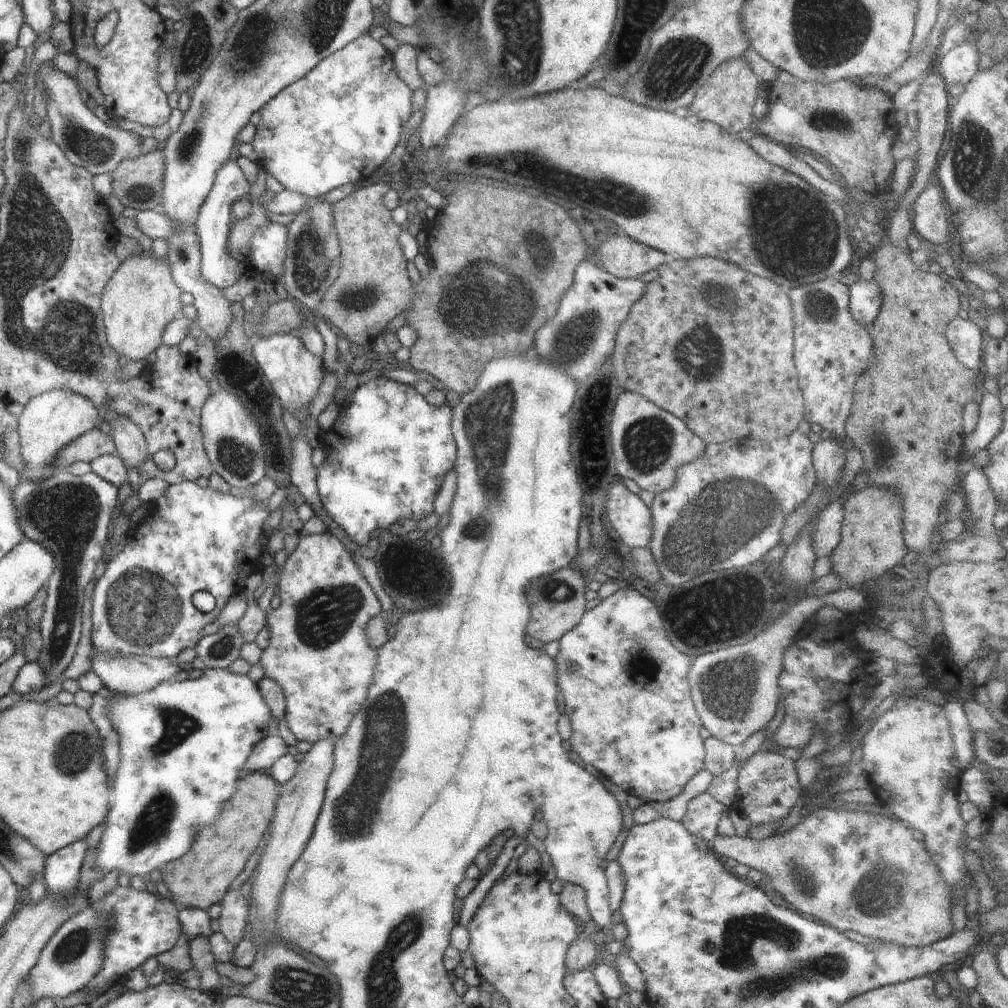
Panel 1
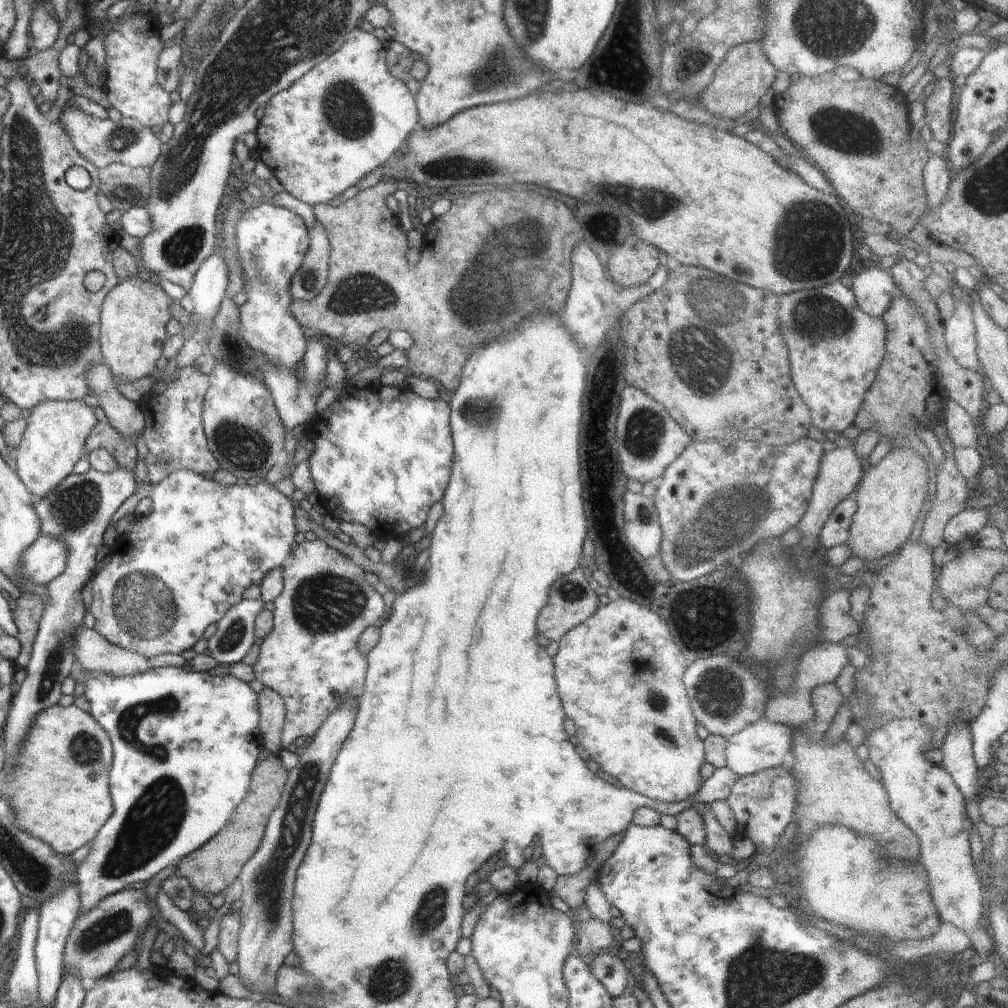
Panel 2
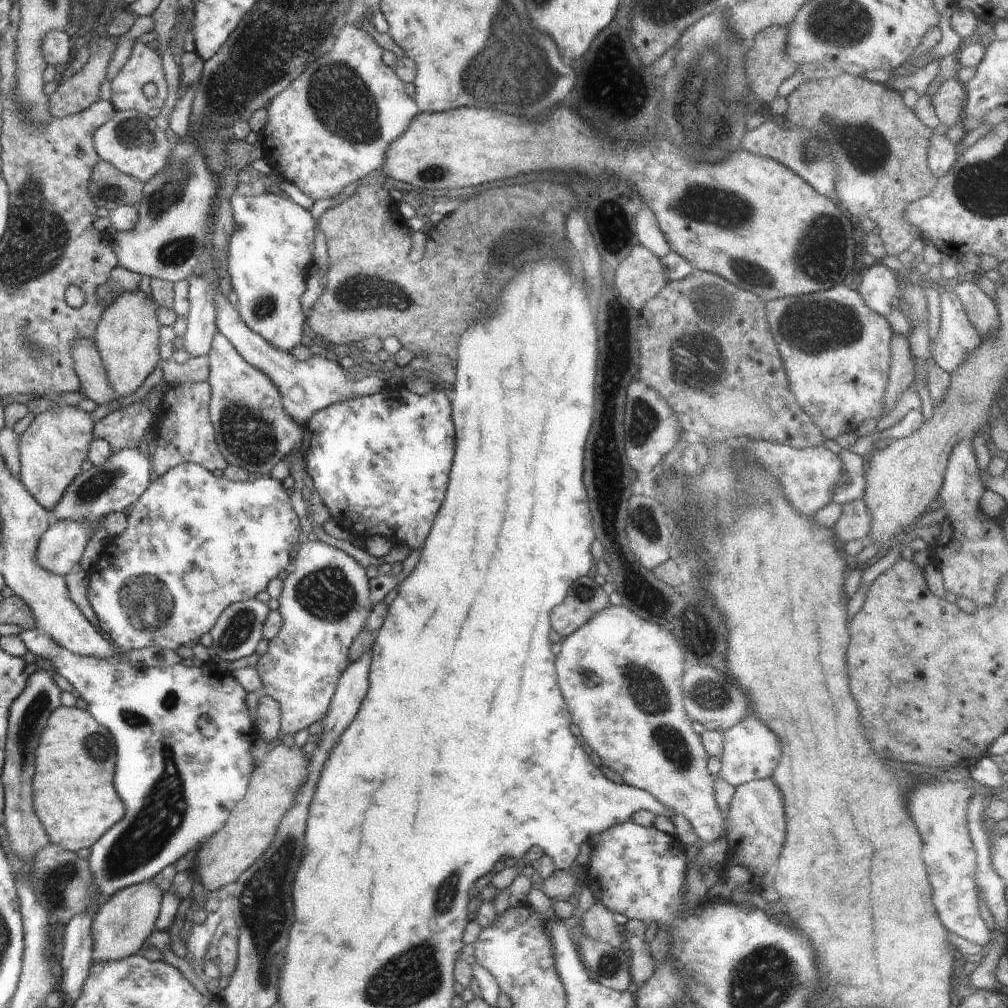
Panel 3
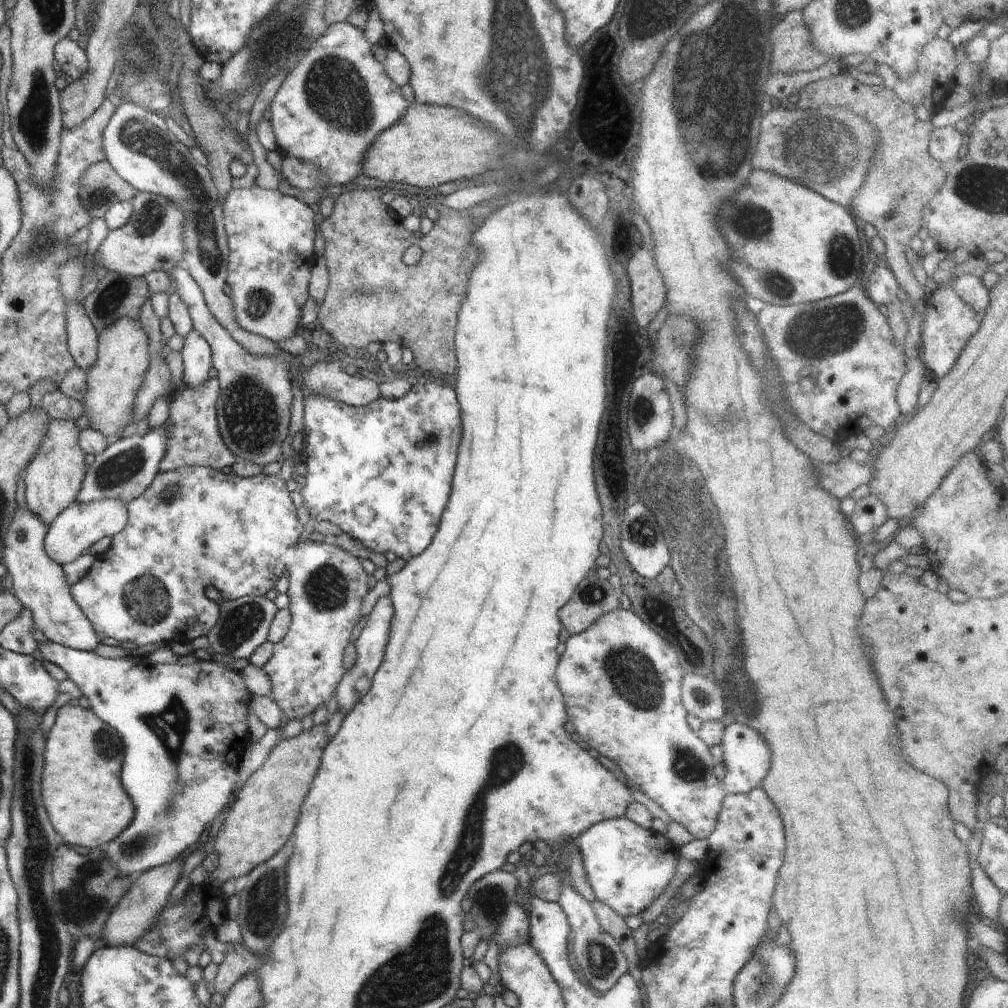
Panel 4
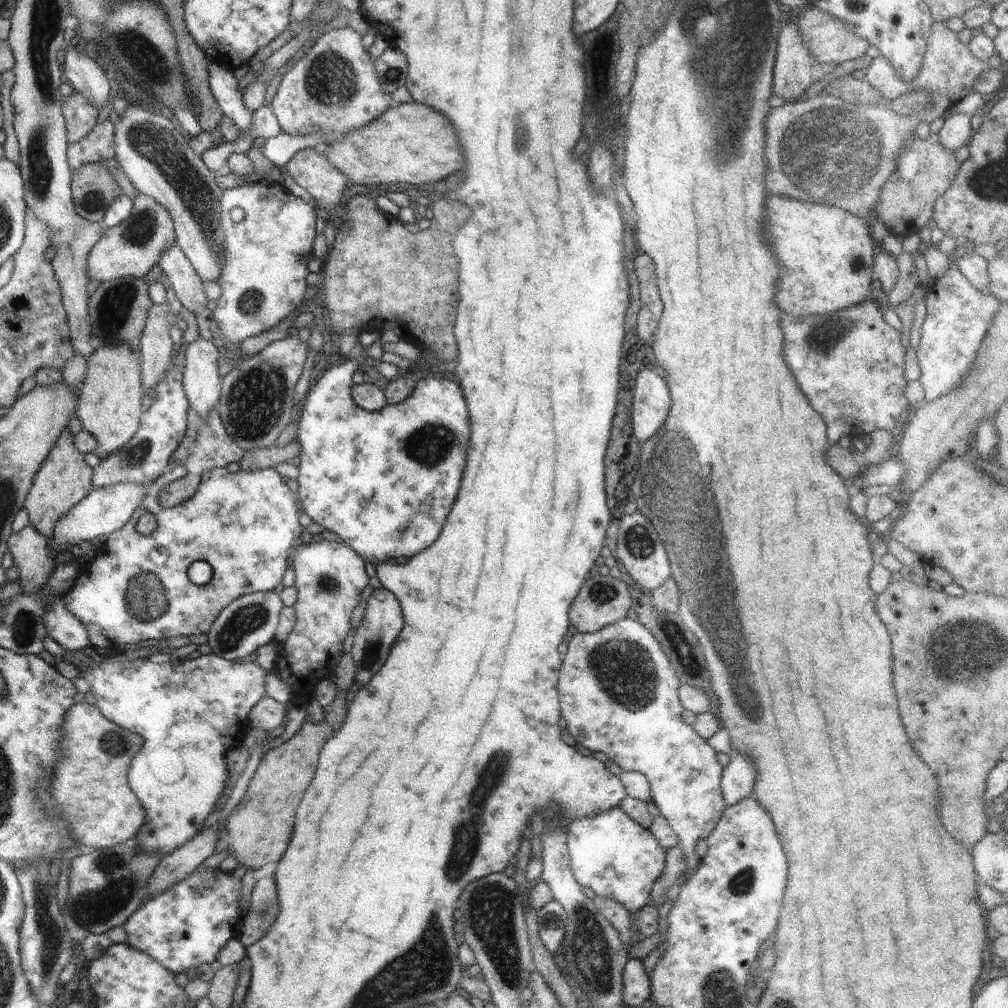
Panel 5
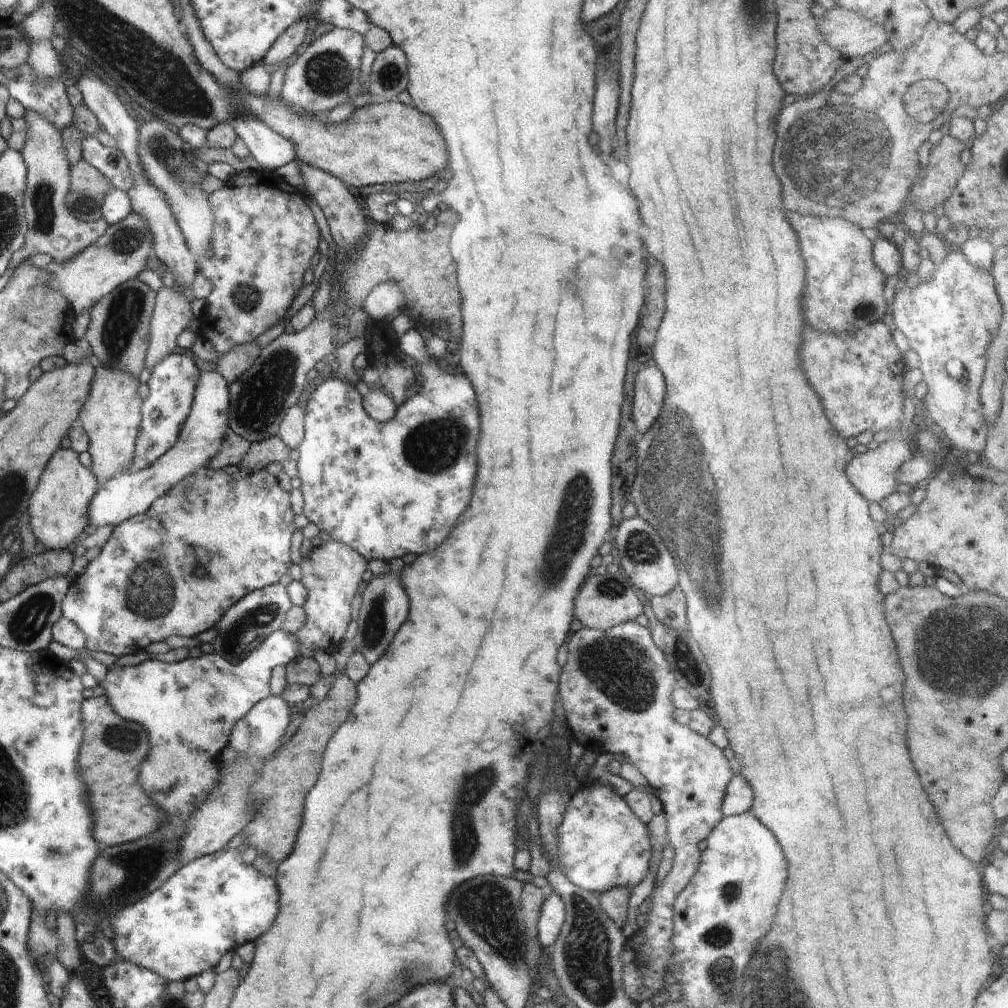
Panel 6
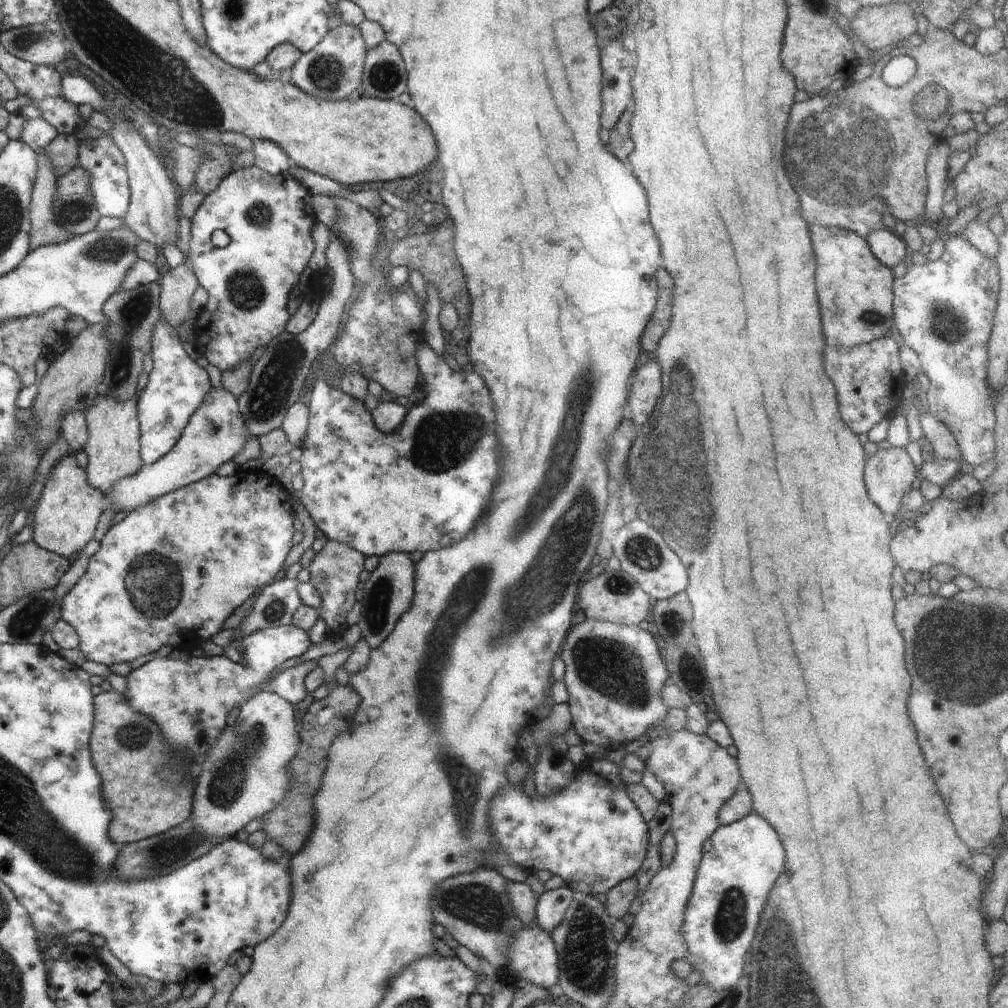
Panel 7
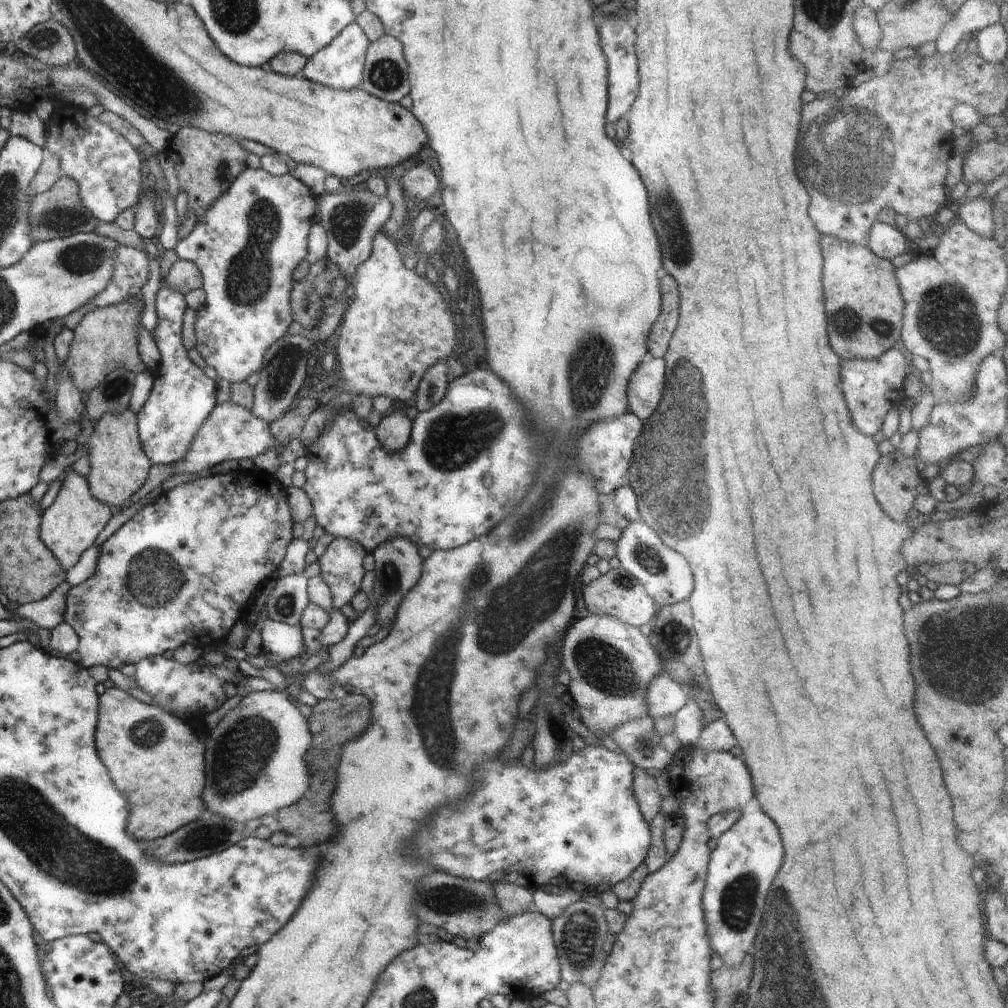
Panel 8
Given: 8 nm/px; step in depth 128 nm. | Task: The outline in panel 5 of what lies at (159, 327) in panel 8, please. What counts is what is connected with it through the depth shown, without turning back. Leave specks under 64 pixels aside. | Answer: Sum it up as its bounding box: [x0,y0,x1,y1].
[93,349,190,489]

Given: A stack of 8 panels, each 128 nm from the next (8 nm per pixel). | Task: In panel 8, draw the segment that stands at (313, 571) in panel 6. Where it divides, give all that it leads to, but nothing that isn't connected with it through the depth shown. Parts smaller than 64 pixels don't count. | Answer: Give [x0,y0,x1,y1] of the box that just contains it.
[317,538,367,611]

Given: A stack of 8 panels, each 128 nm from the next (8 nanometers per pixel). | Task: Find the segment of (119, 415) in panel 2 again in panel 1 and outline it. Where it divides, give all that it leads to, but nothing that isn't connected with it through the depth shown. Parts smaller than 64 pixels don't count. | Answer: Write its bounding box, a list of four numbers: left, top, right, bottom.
[110,416,148,470]

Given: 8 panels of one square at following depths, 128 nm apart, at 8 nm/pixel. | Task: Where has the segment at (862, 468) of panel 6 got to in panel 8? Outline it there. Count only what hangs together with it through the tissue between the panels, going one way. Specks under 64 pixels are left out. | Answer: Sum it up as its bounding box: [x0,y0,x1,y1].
[872,449,922,522]

